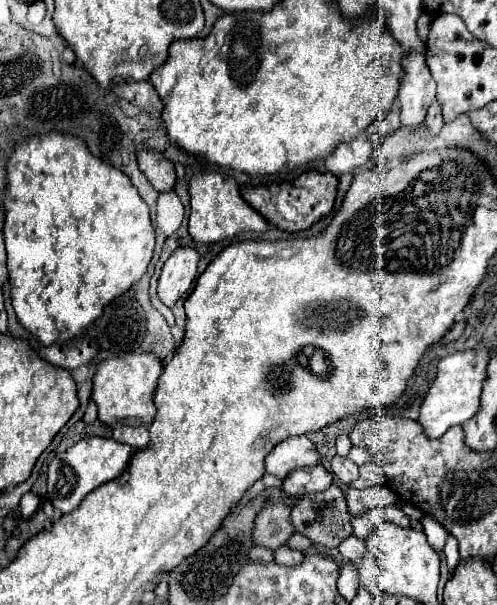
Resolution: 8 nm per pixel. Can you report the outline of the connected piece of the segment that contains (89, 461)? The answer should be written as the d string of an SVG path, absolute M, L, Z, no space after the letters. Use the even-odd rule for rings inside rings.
M102 437L82 439L68 451L56 455L48 467L48 497L50 497L52 505L60 513L70 513L72 509L76 509L80 505L80 501L92 489L118 477L126 469L130 455L132 455L132 449L128 449L128 445L120 445L112 439L102 439Z

